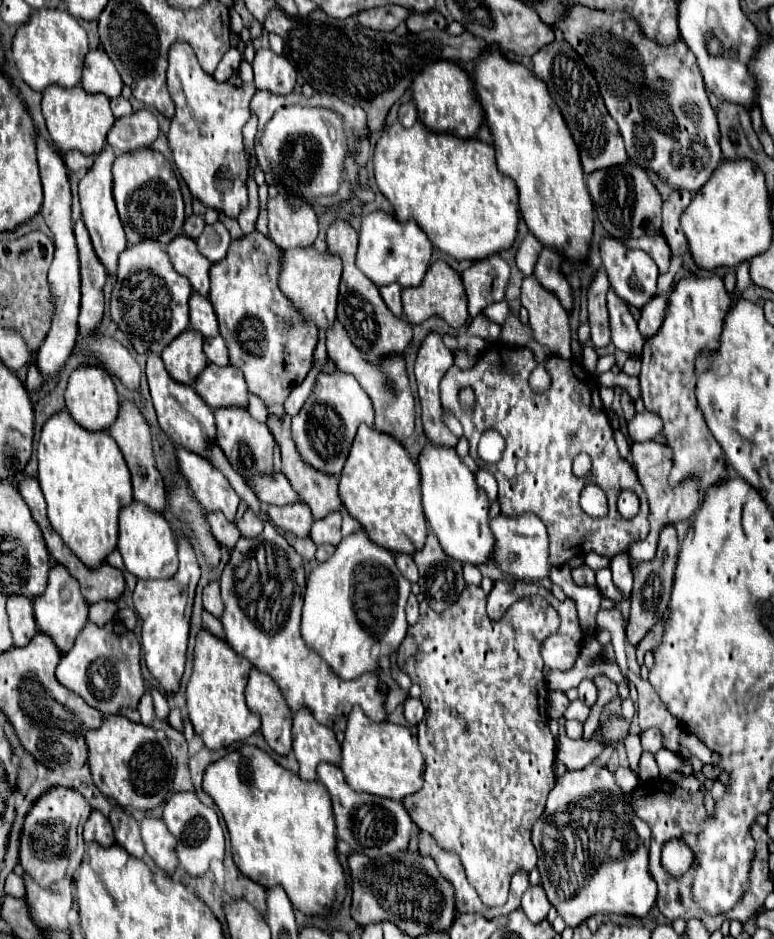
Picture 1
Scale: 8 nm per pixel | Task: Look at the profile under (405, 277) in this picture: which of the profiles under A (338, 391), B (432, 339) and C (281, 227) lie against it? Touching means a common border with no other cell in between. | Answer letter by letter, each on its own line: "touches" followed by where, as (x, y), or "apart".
A: apart
B: apart
C: apart

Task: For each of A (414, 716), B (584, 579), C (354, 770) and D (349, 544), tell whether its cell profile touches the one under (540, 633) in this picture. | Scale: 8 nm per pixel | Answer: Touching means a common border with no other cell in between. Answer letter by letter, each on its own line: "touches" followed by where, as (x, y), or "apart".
A: touches (424, 710)
B: apart
C: touches (423, 771)
D: touches (403, 641)

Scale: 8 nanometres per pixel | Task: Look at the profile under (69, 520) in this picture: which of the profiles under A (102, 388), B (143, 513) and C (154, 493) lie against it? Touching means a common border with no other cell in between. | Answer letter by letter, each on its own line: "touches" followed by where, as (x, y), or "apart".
A: touches (82, 425)
B: touches (118, 522)
C: touches (124, 461)

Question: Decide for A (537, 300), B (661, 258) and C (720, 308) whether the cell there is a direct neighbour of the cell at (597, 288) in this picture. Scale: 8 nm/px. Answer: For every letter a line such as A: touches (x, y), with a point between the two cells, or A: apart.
A: apart
B: apart
C: apart

